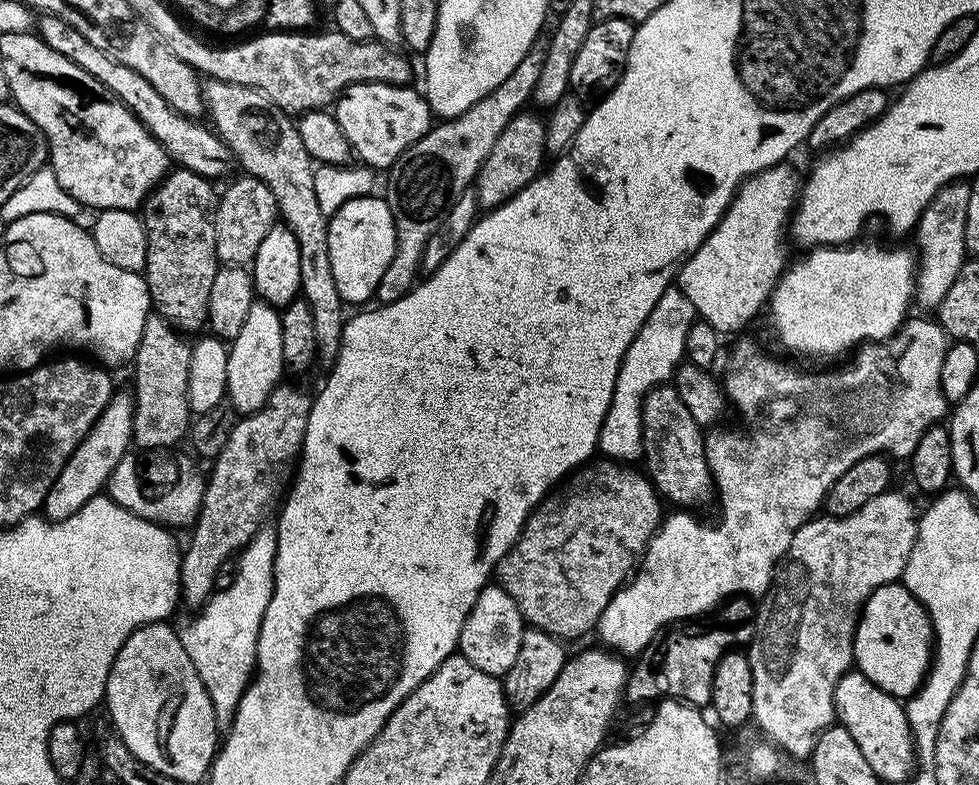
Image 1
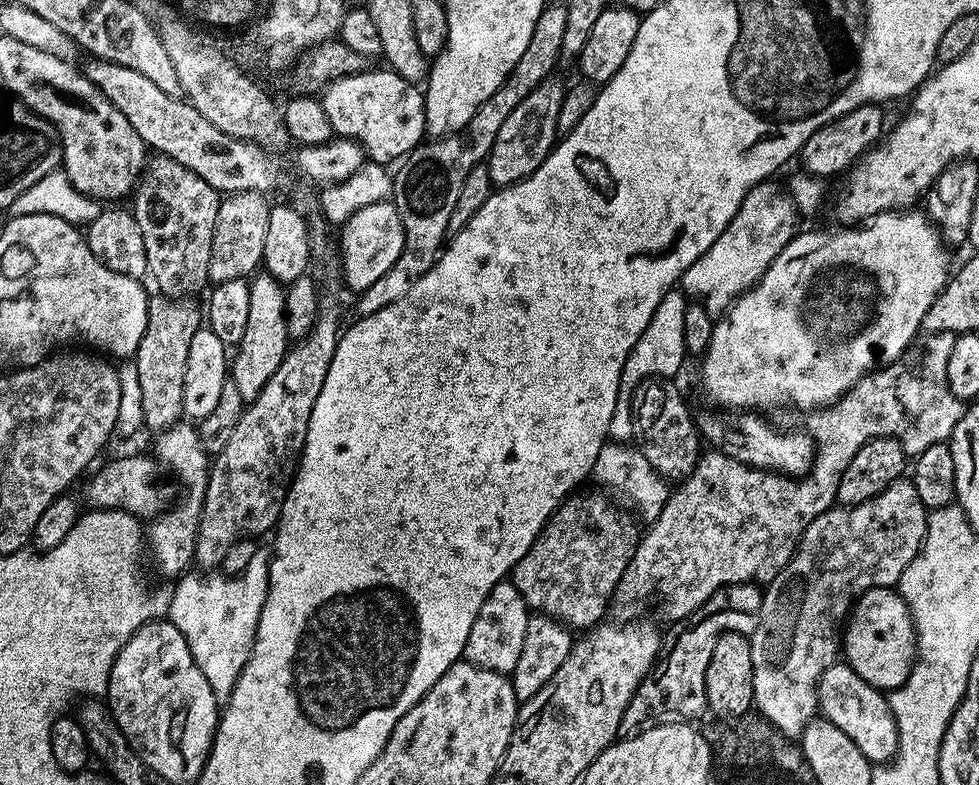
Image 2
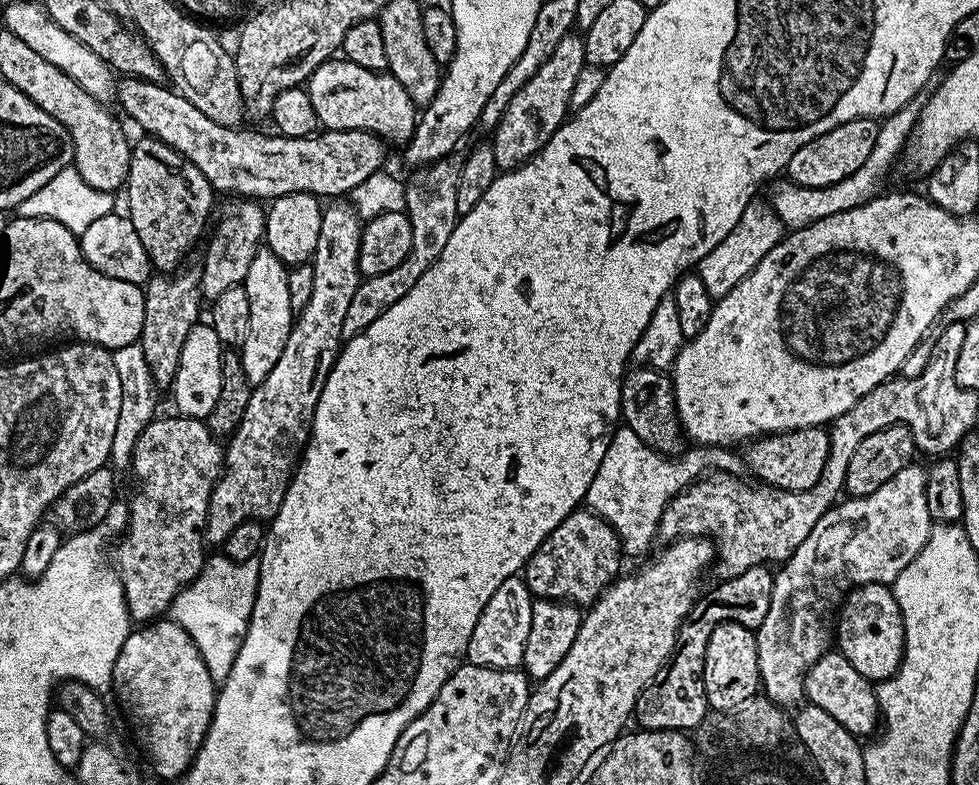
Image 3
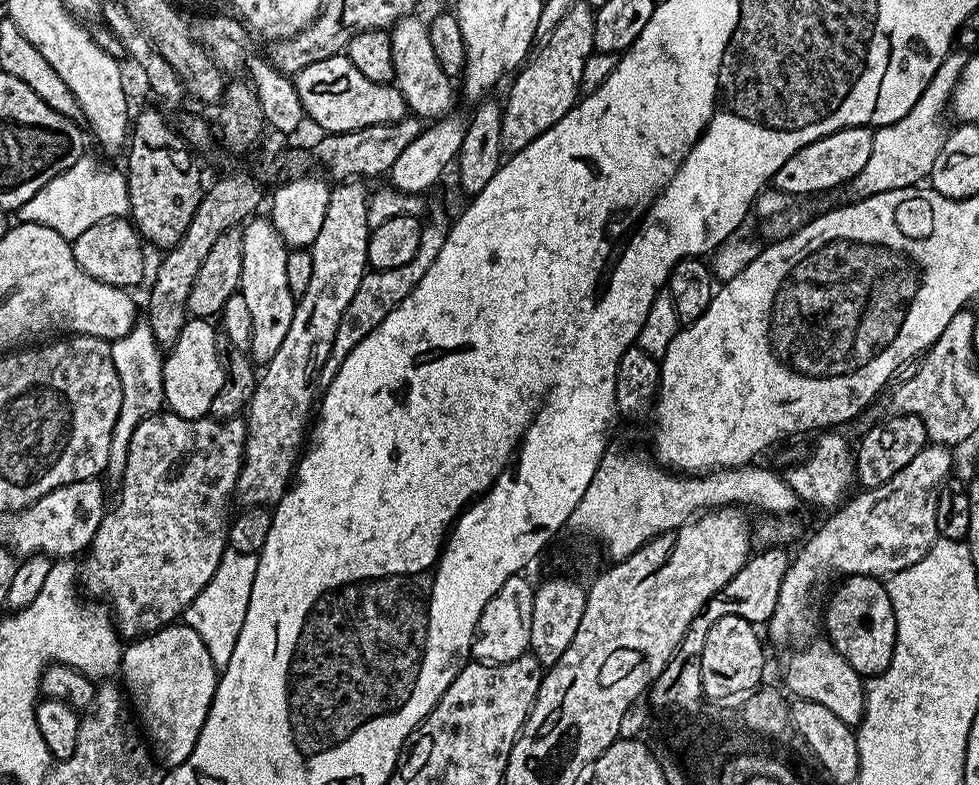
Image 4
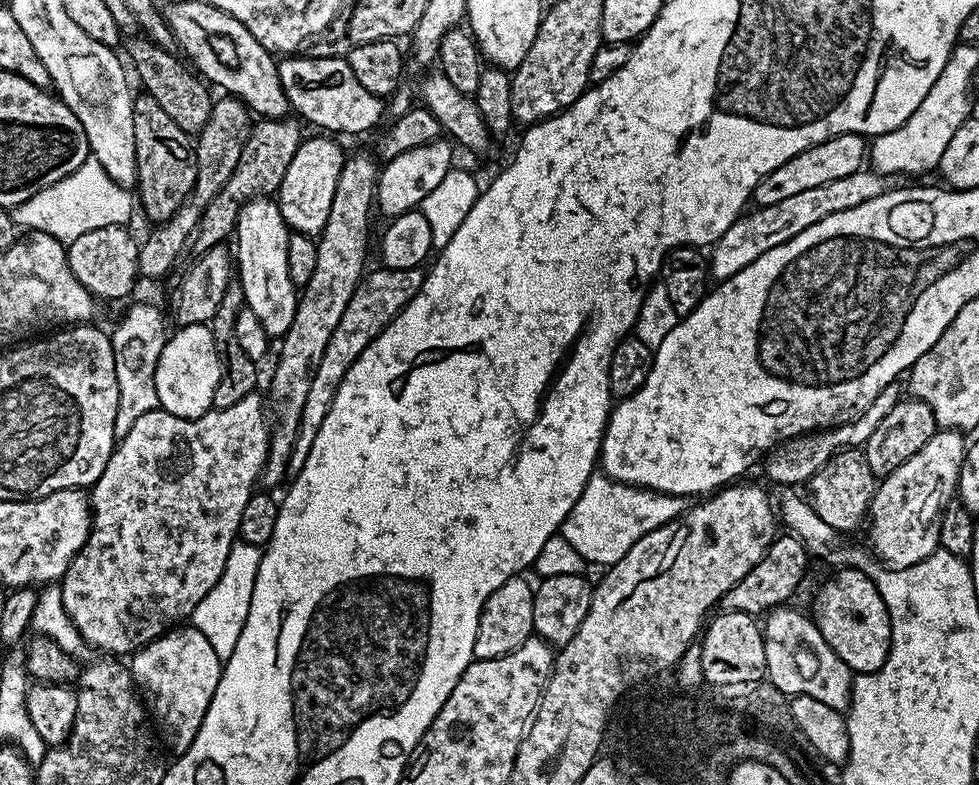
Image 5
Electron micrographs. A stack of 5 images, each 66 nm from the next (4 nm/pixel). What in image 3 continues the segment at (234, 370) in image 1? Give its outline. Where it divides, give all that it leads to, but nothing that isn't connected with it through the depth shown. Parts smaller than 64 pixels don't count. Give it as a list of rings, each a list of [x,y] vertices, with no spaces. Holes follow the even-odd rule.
[[[267,246],[254,254],[254,262],[250,262],[250,270],[246,270],[243,288],[250,302],[250,322],[246,340],[238,347],[238,351],[242,370],[246,370],[246,378],[253,386],[263,382],[266,374],[274,370],[282,350],[286,350],[286,338],[290,338],[294,313],[287,286],[288,271]]]

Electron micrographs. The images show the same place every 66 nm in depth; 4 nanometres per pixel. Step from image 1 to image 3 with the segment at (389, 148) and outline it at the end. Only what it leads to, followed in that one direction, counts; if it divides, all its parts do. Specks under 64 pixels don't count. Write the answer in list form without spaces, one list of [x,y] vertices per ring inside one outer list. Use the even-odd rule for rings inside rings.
[[[333,58],[314,70],[306,82],[314,114],[325,129],[366,130],[385,142],[407,145],[416,129],[418,105],[406,94],[402,82],[387,71],[375,72],[343,58]]]

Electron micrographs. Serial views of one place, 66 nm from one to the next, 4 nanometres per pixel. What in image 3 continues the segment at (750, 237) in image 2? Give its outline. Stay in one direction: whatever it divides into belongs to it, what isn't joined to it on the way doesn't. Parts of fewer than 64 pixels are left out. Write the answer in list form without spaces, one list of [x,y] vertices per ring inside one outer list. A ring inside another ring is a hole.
[[[766,199],[750,201],[746,210],[742,210],[742,218],[738,218],[738,226],[734,226],[734,230],[730,230],[730,234],[726,234],[726,238],[722,238],[722,242],[718,242],[718,246],[700,260],[698,274],[706,290],[714,298],[730,294],[730,290],[734,290],[734,286],[738,286],[738,282],[742,282],[742,278],[746,278],[746,274],[750,274],[750,270],[754,270],[754,266],[758,266],[758,262],[762,262],[762,258],[766,258],[766,254],[770,254],[785,235],[783,221]]]

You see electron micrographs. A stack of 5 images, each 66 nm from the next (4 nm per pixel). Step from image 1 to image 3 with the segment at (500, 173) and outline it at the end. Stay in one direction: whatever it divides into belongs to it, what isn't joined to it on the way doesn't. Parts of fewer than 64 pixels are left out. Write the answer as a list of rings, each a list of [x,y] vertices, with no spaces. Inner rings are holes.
[[[569,34],[562,38],[562,42],[558,42],[554,54],[542,64],[542,70],[538,70],[538,74],[534,74],[534,78],[530,78],[530,82],[526,82],[526,86],[522,86],[518,94],[514,94],[510,106],[506,106],[506,114],[502,114],[500,124],[490,137],[497,169],[522,167],[533,156],[538,155],[546,142],[550,142],[552,135],[569,115],[570,94],[574,94],[578,70],[582,70],[585,63],[583,35]]]

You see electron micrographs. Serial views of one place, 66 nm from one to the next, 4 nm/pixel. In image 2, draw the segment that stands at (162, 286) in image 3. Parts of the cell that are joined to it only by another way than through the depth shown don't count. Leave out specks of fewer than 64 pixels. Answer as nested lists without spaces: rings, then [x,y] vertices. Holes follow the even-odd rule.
[[[163,294],[148,297],[146,330],[138,342],[134,361],[142,390],[143,427],[159,434],[171,428],[184,416],[182,389],[186,386],[186,357],[190,354],[190,338],[202,327],[202,308],[192,298],[173,298]]]

